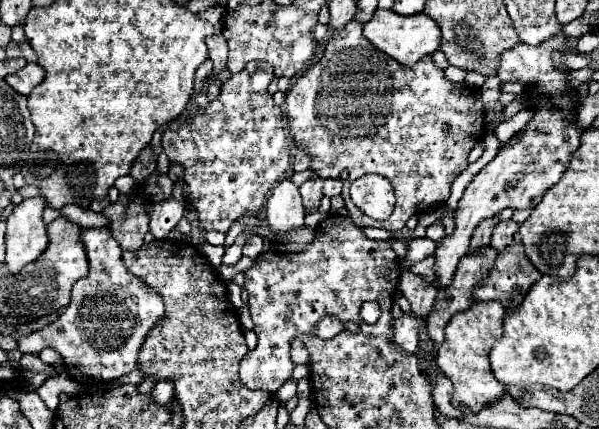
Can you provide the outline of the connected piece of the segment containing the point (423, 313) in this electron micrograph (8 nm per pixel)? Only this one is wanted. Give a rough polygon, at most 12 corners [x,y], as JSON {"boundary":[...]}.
{"boundary":[[402,271],[400,291],[414,317],[424,321],[436,297],[412,271]]}

